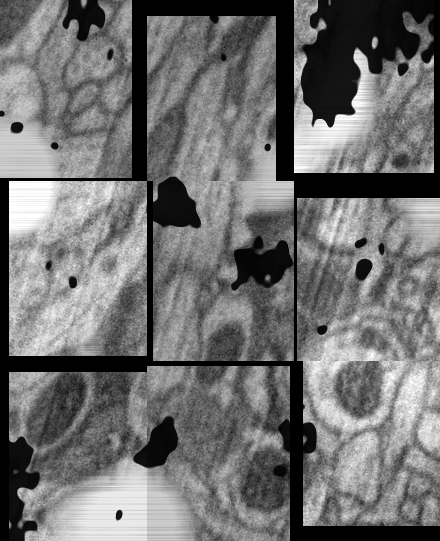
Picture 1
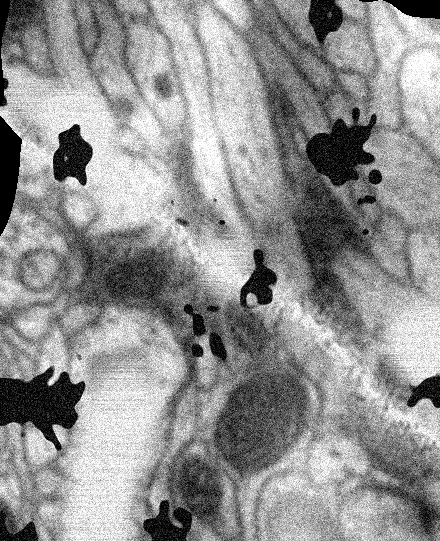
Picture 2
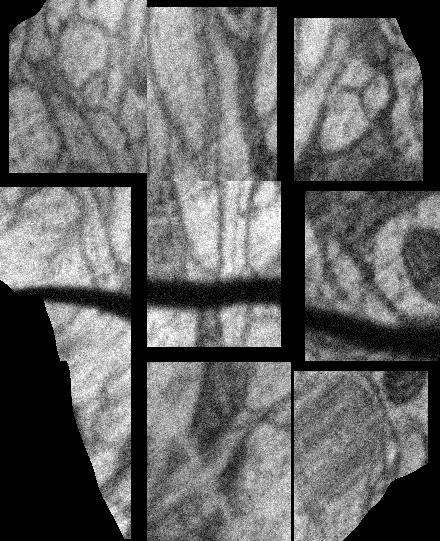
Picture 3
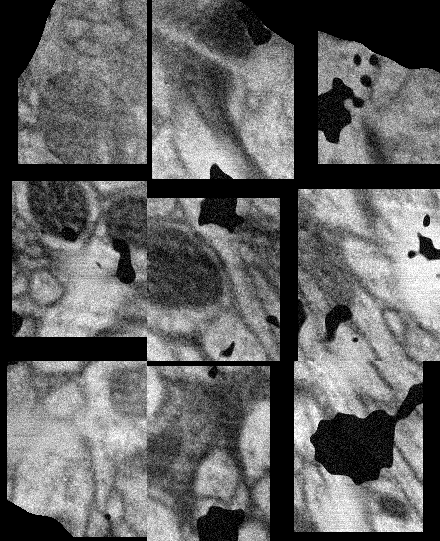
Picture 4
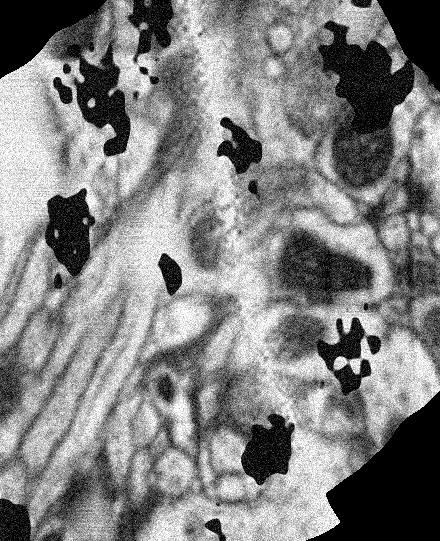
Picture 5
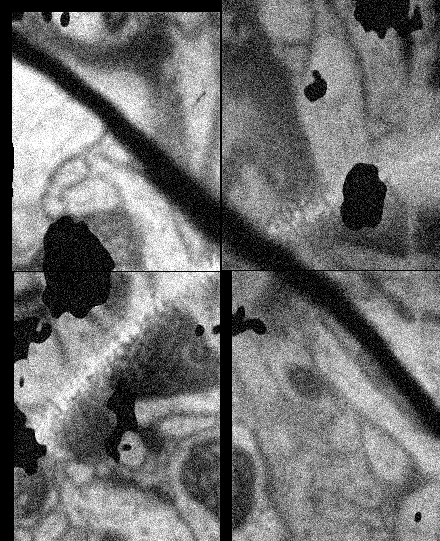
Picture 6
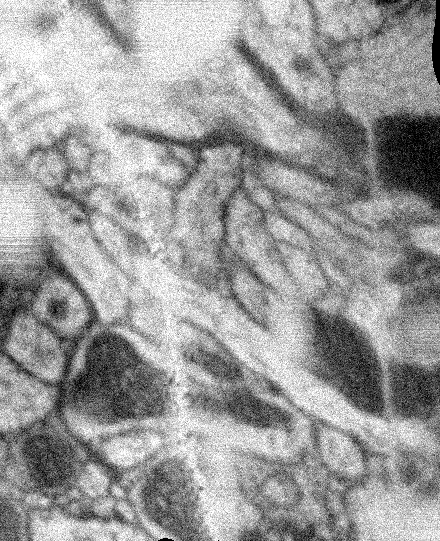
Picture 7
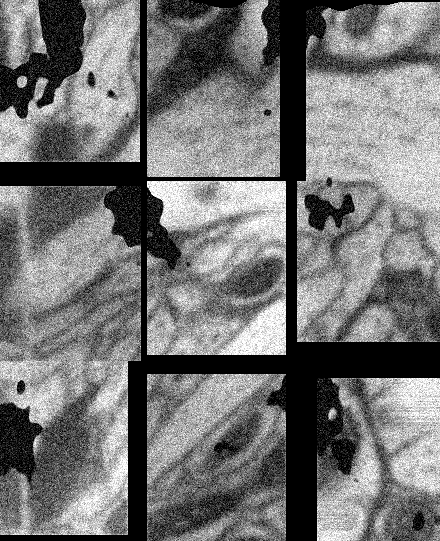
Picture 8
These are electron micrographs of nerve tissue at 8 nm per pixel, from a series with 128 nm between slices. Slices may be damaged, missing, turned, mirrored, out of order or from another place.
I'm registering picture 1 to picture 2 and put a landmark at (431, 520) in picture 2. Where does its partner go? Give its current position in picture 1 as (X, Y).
(42, 529)

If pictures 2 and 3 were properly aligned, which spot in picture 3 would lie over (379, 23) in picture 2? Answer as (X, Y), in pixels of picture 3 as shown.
(45, 51)

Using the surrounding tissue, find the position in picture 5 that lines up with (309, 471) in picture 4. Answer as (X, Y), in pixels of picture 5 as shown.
(141, 476)

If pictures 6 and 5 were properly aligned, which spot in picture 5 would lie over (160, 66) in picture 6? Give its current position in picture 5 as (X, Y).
(46, 491)

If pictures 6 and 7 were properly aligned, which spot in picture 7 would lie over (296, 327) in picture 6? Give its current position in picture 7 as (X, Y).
(223, 329)

